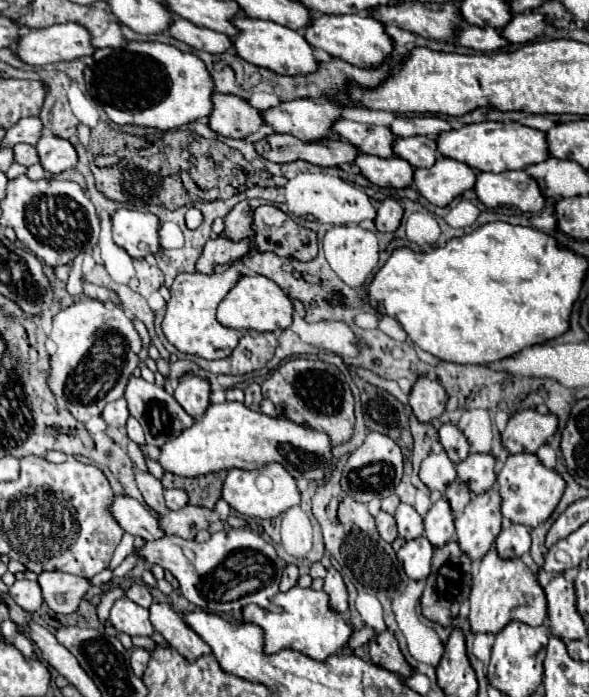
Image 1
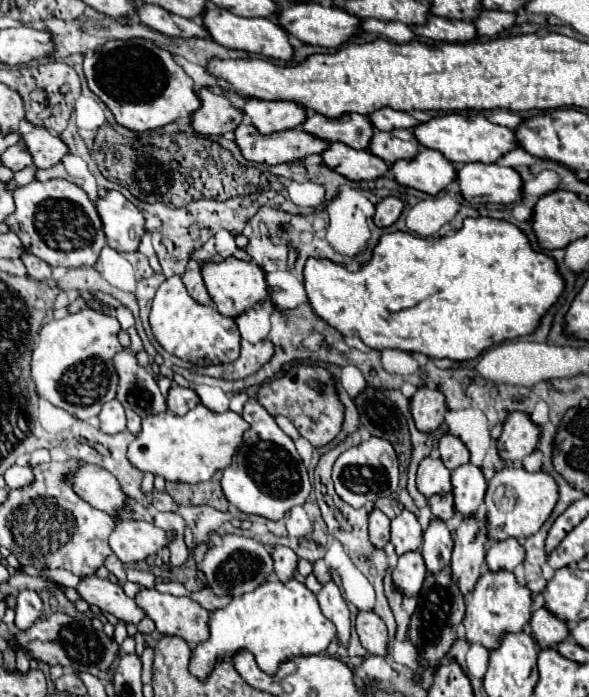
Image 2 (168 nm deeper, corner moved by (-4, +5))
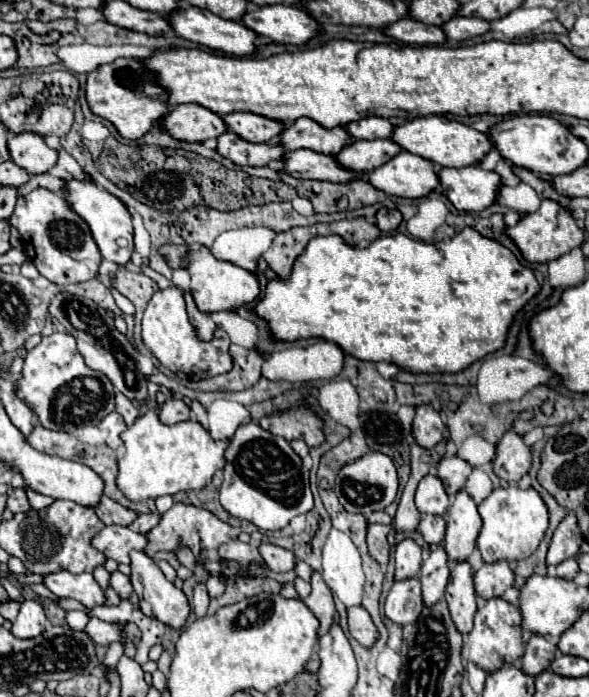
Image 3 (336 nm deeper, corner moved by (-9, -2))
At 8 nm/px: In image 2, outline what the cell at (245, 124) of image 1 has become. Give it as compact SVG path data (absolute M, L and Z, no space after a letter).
M198 89L202 107L192 115L194 131L200 135L224 135L236 131L242 123L244 111L234 107L226 95L212 89Z

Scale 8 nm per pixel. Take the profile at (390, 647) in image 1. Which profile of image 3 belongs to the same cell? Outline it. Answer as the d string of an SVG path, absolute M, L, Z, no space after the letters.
M361 606L347 608L347 626L349 626L351 636L367 648L373 646L373 642L377 640L377 628L375 628L369 612L365 612L365 608L361 608Z

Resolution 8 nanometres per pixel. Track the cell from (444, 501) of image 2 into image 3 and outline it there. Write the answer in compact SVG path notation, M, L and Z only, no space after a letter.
M421 516L417 530L421 532L427 544L437 546L445 538L445 520L441 516Z

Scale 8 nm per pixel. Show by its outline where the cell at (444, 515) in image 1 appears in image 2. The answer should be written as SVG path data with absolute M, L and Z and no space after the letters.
M432 519L428 529L424 531L424 547L422 547L428 573L438 573L442 567L450 565L452 547L454 547L452 531L446 527L444 521Z

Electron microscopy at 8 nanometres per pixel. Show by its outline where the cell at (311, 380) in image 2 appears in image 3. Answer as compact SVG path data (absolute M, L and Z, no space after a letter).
M295 408L285 414L275 414L275 416L265 416L259 420L261 428L275 434L283 436L287 442L291 440L303 440L307 446L319 446L323 436L323 422L309 410L309 408Z

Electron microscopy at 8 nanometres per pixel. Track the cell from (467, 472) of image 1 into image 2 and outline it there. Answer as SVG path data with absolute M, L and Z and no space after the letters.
M468 463L460 465L452 471L452 491L454 491L454 505L456 511L462 515L472 515L484 503L488 481L480 467Z

